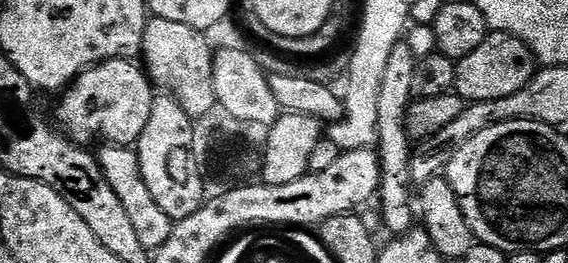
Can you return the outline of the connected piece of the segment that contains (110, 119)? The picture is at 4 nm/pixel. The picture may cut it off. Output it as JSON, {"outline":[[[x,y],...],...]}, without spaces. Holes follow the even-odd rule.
{"outline":[[[108,59],[87,67],[59,96],[60,119],[68,123],[69,132],[97,135],[104,143],[117,143],[123,147],[140,140],[154,98],[154,84],[145,72],[130,59]],[[140,70],[140,71],[139,71]],[[141,82],[141,83],[140,83]],[[72,130],[72,131],[71,131]]]}

